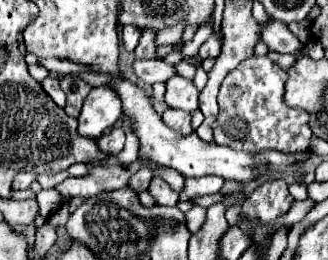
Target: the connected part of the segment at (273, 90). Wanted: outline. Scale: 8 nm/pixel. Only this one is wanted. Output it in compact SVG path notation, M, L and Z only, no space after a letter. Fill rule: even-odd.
M248 58L236 70L232 70L218 94L220 114L214 122L214 142L230 146L234 150L258 152L258 150L280 150L280 152L302 152L308 150L312 132L308 128L308 114L304 110L288 108L282 102L286 82L286 70L276 66L270 58Z

